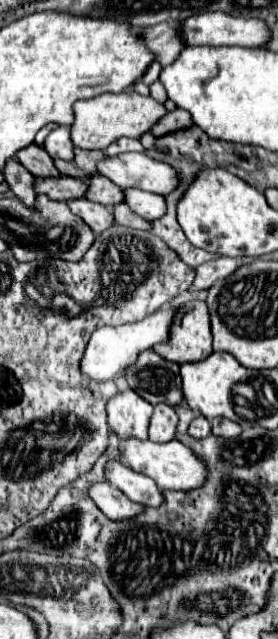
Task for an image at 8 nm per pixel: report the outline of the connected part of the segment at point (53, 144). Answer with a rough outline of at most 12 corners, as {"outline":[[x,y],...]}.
{"outline":[[66,126],[54,128],[44,148],[52,158],[74,160]]}

